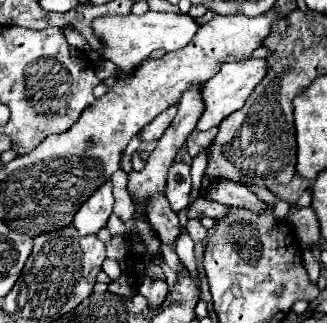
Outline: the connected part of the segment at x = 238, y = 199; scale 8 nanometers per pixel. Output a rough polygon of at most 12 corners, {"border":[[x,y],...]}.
{"border":[[216,182],[210,198],[262,214],[268,206],[246,186]]}

